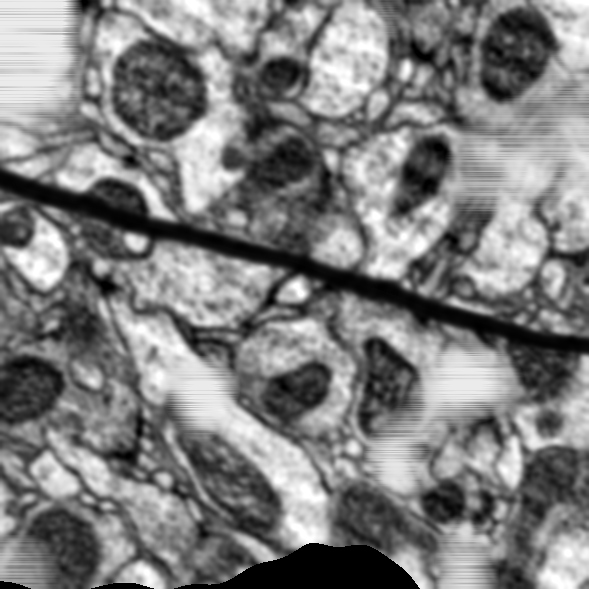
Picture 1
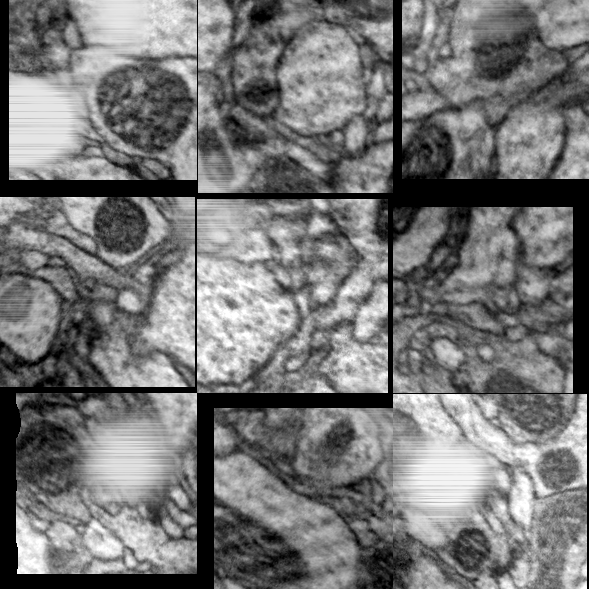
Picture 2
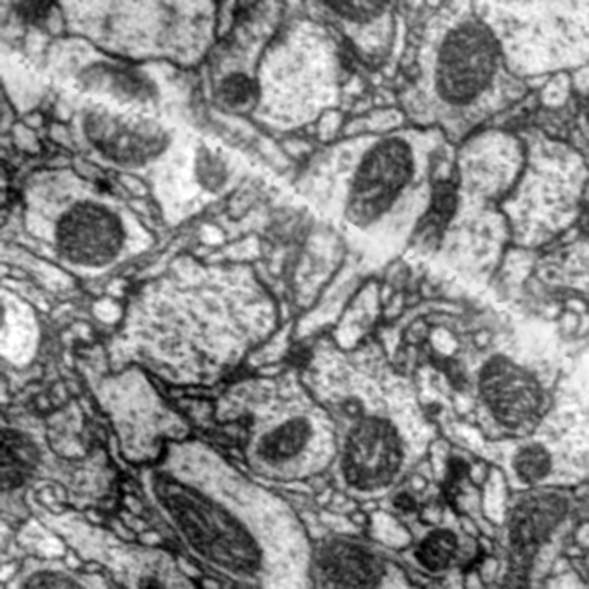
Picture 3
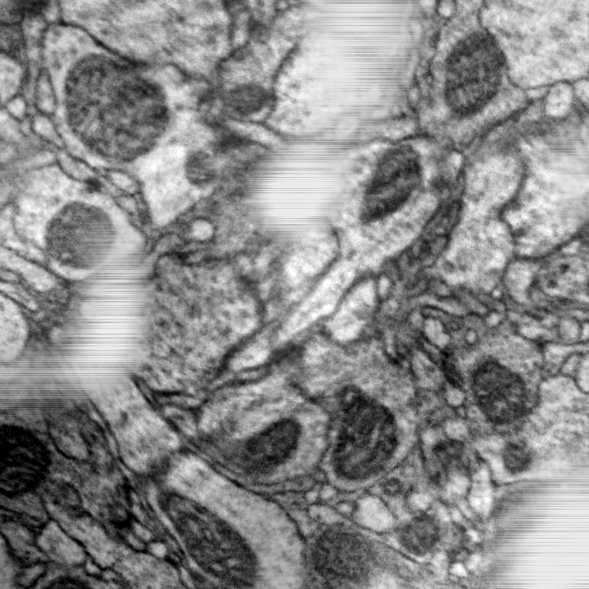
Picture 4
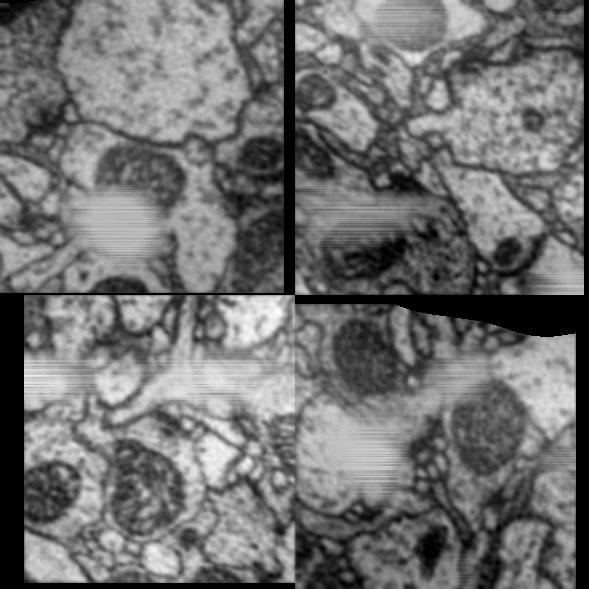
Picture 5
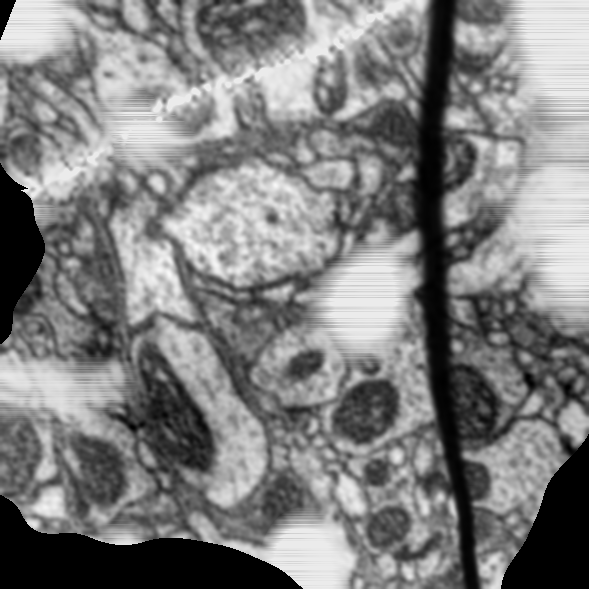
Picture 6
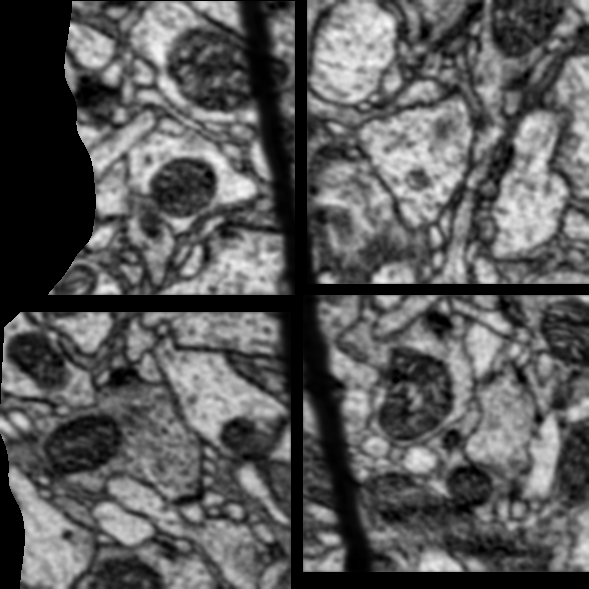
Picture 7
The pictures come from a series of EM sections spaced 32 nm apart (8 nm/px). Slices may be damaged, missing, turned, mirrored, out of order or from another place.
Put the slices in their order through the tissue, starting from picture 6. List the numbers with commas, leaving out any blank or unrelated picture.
6, 2, 3, 4, 1, 5, 7

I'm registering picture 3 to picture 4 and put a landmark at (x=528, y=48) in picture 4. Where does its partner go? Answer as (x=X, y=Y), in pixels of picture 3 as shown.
(x=526, y=37)

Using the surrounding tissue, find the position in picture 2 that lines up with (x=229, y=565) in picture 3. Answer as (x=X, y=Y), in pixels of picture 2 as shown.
(x=273, y=580)

